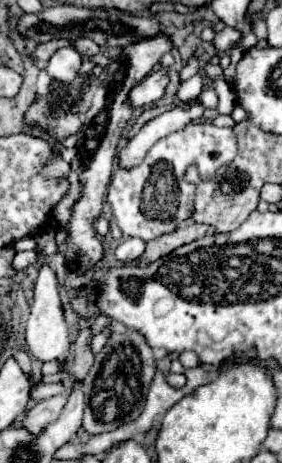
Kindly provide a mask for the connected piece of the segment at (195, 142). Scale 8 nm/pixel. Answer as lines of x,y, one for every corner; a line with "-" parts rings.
187,125
185,129
159,139
141,165
133,169
117,169
111,177
107,203
125,237
151,241
165,233
173,233
189,221
195,199
195,185
185,181
189,167
197,167
201,179
211,179
223,163
231,163
237,151
237,139
231,127

